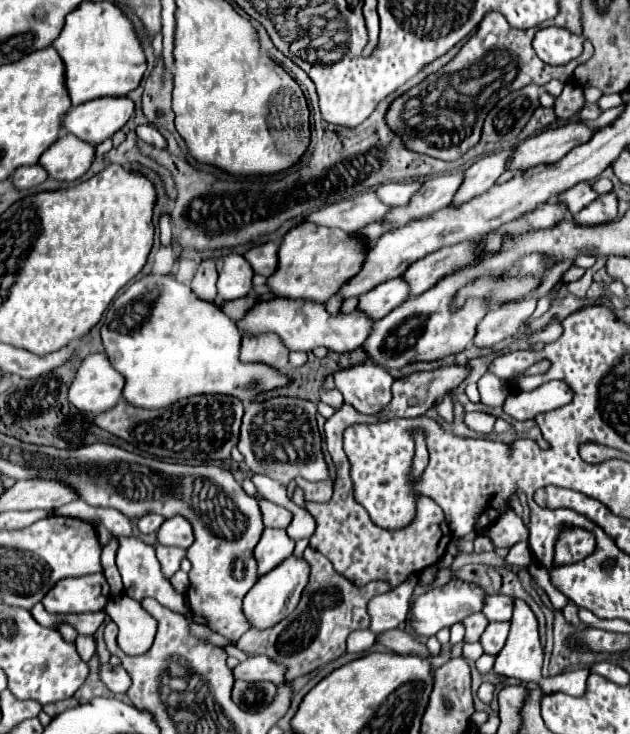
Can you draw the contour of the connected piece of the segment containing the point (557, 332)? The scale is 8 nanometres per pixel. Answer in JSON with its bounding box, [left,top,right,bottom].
[528,318,562,348]

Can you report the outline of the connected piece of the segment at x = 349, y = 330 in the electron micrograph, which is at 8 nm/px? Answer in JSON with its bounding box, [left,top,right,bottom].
[238,298,374,354]

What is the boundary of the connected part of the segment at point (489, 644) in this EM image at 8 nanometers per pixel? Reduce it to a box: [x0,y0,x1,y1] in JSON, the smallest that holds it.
[480,622,510,654]

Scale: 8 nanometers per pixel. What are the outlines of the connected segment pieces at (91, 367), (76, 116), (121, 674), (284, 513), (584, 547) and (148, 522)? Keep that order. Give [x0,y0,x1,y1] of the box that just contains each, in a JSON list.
[[68,354,124,412],[64,96,134,144],[100,664,130,694],[260,500,292,528],[554,530,594,566],[138,514,166,534]]

